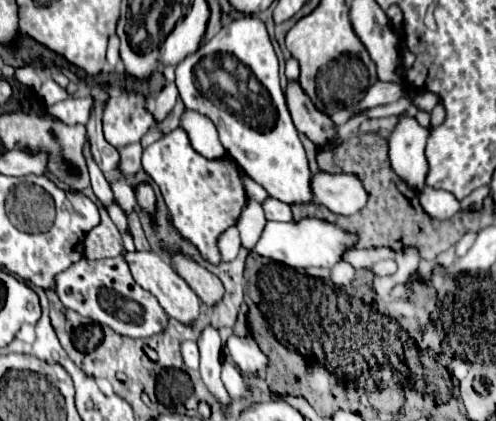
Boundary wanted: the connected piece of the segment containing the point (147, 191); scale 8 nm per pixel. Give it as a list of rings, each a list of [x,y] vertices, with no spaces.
[[[139,185],[137,191],[135,191],[135,197],[137,197],[139,205],[141,205],[147,213],[151,213],[151,211],[155,209],[155,193],[153,193],[153,189],[151,189],[149,185]]]

